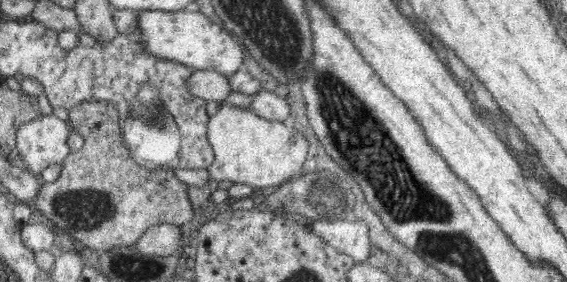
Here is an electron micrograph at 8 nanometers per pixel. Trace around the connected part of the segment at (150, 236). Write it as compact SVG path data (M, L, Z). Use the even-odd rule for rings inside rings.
M169 223L151 225L136 243L136 249L146 255L169 256L177 251L182 240L181 226Z

